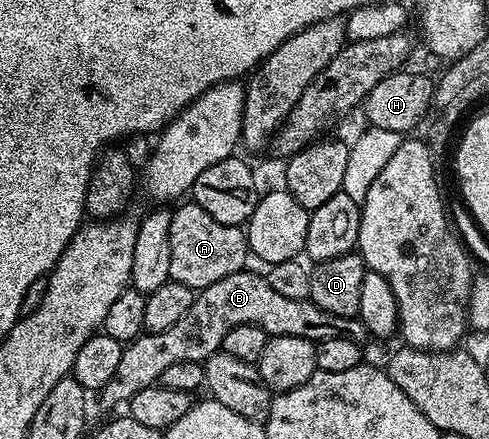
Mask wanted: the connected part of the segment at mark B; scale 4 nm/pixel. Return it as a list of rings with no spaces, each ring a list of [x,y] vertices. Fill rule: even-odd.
[[[251,270],[226,274],[226,278],[218,278],[210,286],[199,289],[195,293],[190,310],[170,326],[170,330],[161,332],[144,332],[131,342],[124,344],[124,353],[114,370],[110,382],[100,389],[98,399],[106,407],[115,404],[127,405],[138,390],[146,390],[146,386],[159,381],[162,370],[167,370],[174,362],[201,362],[209,360],[215,352],[222,349],[222,338],[234,330],[234,326],[258,326],[269,336],[289,336],[290,338],[306,338],[313,342],[329,340],[345,336],[358,345],[369,339],[364,323],[351,316],[335,316],[318,307],[313,300],[286,298],[277,294],[270,286],[267,275]]]

